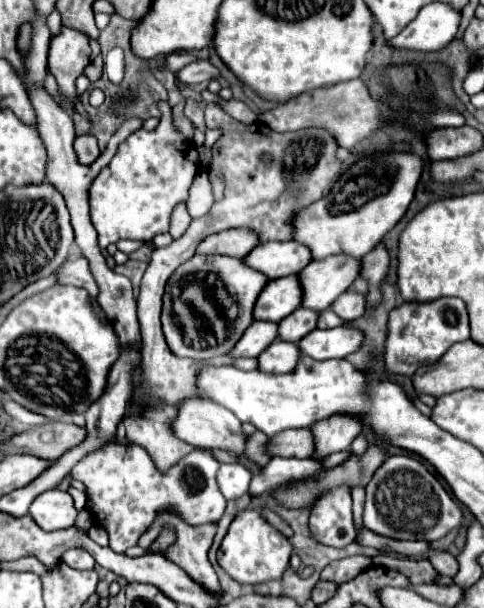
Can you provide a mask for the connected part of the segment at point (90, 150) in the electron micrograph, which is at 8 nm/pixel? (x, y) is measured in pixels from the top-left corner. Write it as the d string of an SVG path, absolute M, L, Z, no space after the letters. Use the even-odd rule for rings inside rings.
M81 135L75 139L73 149L77 153L77 161L81 165L91 165L97 157L99 157L99 147L97 147L97 139L93 135Z

